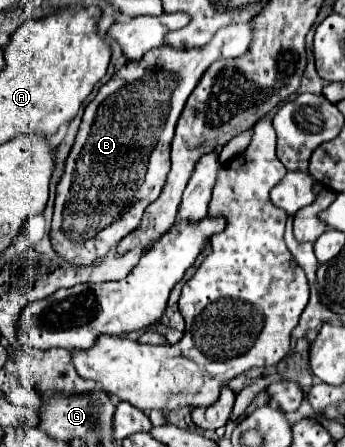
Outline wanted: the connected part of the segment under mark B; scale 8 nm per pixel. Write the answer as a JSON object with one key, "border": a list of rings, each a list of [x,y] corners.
{"border":[[[236,23],[224,27],[214,35],[212,43],[202,49],[174,51],[172,47],[158,47],[148,51],[142,61],[126,63],[112,79],[100,87],[92,103],[88,103],[76,141],[66,157],[64,173],[56,185],[54,217],[50,229],[50,241],[54,251],[72,263],[74,267],[92,265],[98,257],[104,257],[114,249],[128,233],[136,231],[142,223],[144,211],[158,199],[170,171],[170,151],[166,151],[166,131],[174,131],[176,121],[184,109],[186,99],[198,85],[204,71],[218,59],[230,59],[244,55],[250,45],[250,23]]]}

